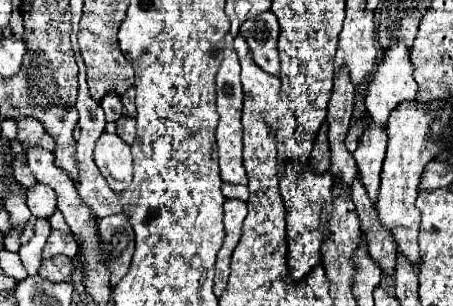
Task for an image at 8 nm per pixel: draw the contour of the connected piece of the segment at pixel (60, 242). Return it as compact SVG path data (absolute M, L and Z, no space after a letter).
M52 230L50 232L50 238L44 246L44 252L42 256L48 260L56 254L64 254L68 258L76 258L78 256L78 242L72 234L66 234L66 232L58 232L58 230Z

